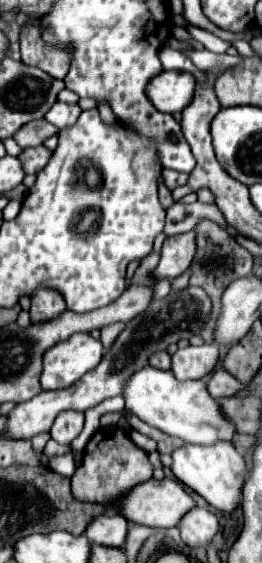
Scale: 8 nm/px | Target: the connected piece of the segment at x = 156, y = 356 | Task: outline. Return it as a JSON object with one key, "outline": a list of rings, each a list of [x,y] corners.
{"outline":[[[155,351],[149,359],[149,363],[157,369],[169,369],[171,367],[171,359],[169,359],[169,353],[167,351]]]}

